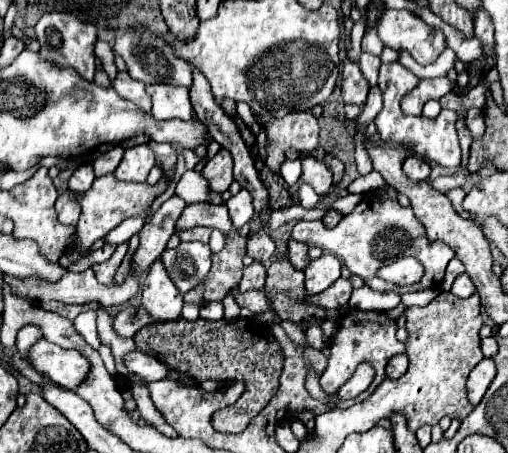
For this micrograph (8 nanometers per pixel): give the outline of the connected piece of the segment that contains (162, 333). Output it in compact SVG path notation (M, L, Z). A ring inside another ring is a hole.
M175 319L175 321L167 321L167 323L153 323L149 327L143 327L137 335L135 335L135 345L139 351L145 351L149 355L155 357L163 357L163 363L173 369L173 371L181 371L187 375L193 375L199 383L213 379L213 381L247 381L247 389L242 396L232 406L217 410L212 417L212 425L216 431L221 433L241 433L249 421L269 403L269 399L275 395L277 387L279 387L279 375L281 375L281 367L283 367L283 353L279 343L273 339L273 333L265 323L251 319L235 319L235 321L227 321L227 319L219 319L219 321L207 321L207 319L197 319L197 321L187 321L187 319Z

